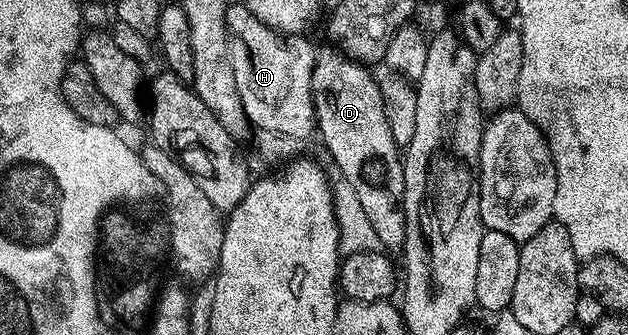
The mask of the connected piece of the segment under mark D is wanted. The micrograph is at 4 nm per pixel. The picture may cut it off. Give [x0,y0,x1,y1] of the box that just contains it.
[311,45,405,248]

